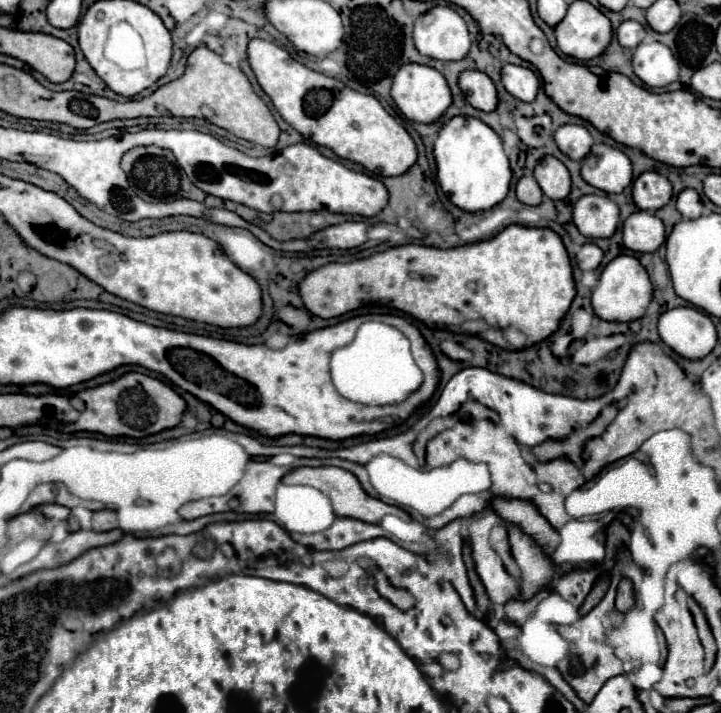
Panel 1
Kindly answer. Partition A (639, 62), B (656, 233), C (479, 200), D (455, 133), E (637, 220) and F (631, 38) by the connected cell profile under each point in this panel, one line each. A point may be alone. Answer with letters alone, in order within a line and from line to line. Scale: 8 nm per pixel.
A
B E
C D
F

